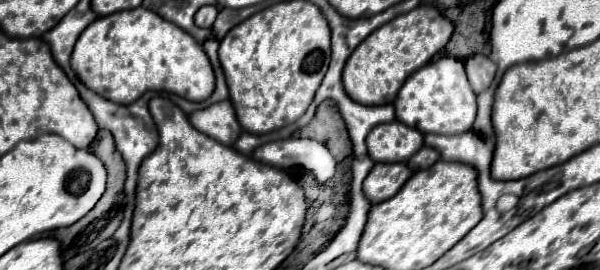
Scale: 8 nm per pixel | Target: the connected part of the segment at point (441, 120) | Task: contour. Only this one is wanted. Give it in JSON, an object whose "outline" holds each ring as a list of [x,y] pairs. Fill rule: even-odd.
{"outline":[[[443,56],[413,72],[399,90],[393,106],[397,120],[421,130],[423,134],[465,134],[473,130],[477,118],[477,94],[473,94],[463,62],[451,56]]]}

